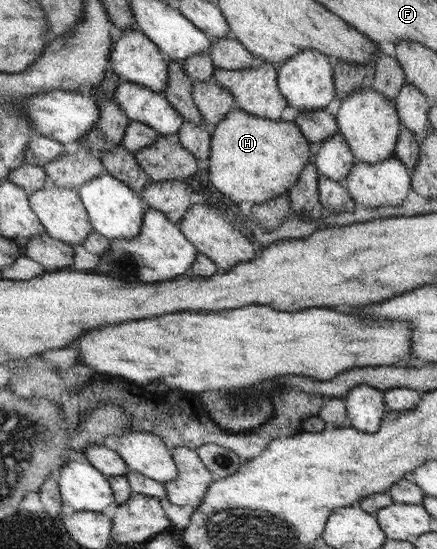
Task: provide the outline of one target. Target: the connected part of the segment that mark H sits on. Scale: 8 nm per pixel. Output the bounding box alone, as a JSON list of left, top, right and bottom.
[209,106,312,205]

